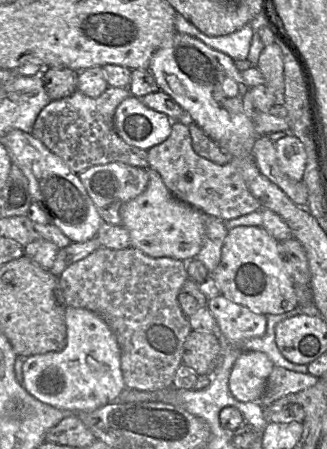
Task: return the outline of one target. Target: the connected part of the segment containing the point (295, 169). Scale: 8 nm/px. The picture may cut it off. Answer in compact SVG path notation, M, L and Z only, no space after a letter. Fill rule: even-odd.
M296 136L273 141L282 172L294 181L302 181L307 165L307 152Z

